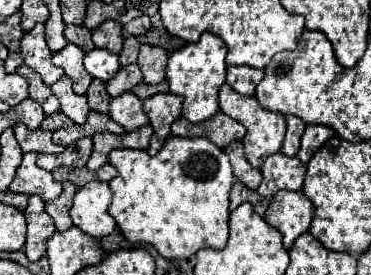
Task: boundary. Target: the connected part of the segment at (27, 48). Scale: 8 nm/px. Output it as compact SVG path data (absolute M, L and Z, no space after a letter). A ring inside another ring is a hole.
M36 24L30 32L22 36L20 50L24 56L24 64L34 68L48 86L52 86L58 78L64 76L64 70L52 64L52 52L46 46L44 38L44 24Z

